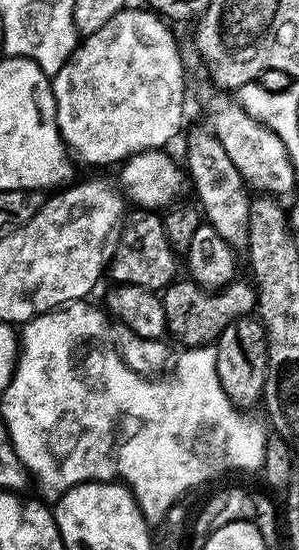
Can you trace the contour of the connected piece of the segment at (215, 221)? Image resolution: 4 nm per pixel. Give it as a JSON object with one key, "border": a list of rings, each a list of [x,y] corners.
{"border":[[[209,129],[192,131],[186,146],[184,166],[188,171],[192,190],[194,186],[195,192],[198,193],[196,202],[202,208],[205,221],[212,228],[216,228],[216,232],[220,232],[220,236],[224,236],[224,240],[228,240],[230,246],[245,247],[248,240],[248,212],[251,199],[245,179],[228,158],[228,152],[224,152],[224,144],[220,144],[220,140]]]}

